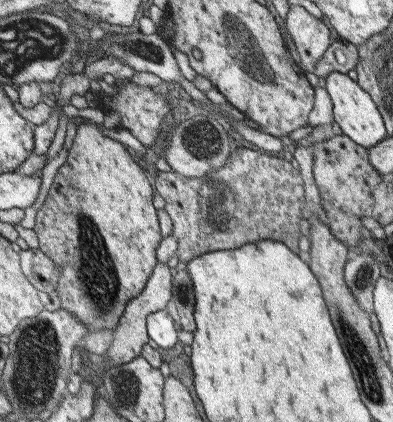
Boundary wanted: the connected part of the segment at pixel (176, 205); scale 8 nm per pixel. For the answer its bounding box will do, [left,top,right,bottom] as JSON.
[154,147,304,263]

